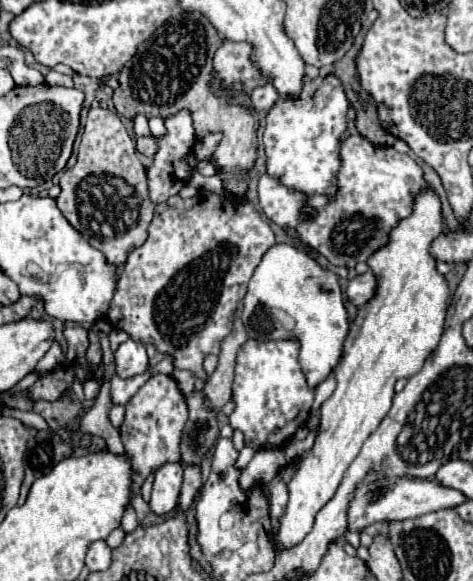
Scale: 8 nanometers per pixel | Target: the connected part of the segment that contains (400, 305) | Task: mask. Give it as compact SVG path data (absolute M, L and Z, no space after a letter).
M428 189L422 191L414 201L414 213L398 223L398 227L390 233L390 243L382 249L378 249L370 259L368 265L374 271L378 279L378 289L372 301L368 301L364 307L360 307L358 317L354 319L350 327L350 335L344 343L344 357L340 365L336 367L336 389L334 393L322 403L322 419L318 437L312 445L312 449L296 463L296 471L292 479L286 483L288 489L288 503L284 509L284 515L280 519L278 533L272 535L272 549L288 549L300 543L308 531L312 529L316 513L332 499L336 493L346 469L360 453L364 441L370 437L370 433L378 427L378 423L384 419L384 415L390 409L390 401L394 397L394 383L400 377L412 377L420 371L424 365L424 359L436 349L440 335L444 331L444 317L446 317L446 301L448 301L448 283L446 279L436 271L434 259L428 253L430 243L442 233L444 217L440 209L438 195Z

